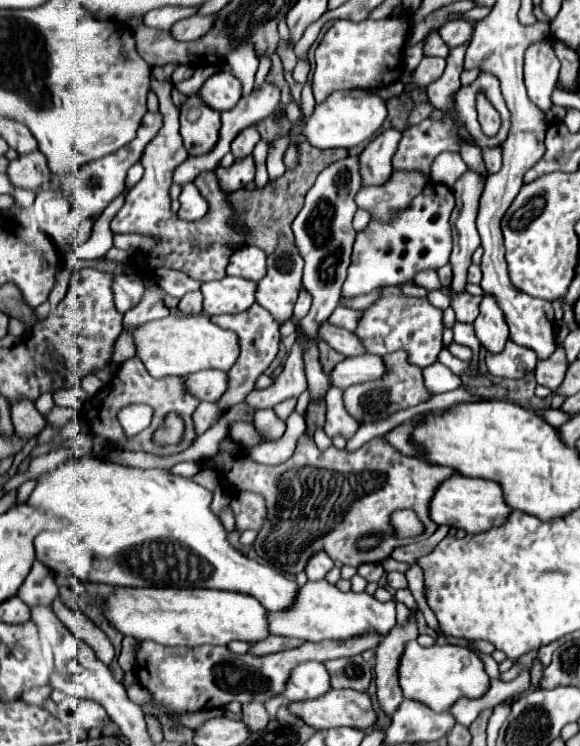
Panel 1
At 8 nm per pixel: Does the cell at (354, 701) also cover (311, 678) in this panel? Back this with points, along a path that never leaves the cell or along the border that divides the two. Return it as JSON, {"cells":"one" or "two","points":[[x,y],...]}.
{"cells":"two","points":[[287,701],[303,702],[311,700],[312,698],[319,698],[320,696],[323,696],[325,693],[328,693],[328,690],[331,689]]}

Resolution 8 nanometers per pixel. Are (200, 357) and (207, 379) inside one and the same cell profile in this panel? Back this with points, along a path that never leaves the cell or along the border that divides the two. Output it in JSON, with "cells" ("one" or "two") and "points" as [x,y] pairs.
{"cells":"two","points":[[184,377],[188,374],[201,372],[202,370],[221,370],[226,372]]}

